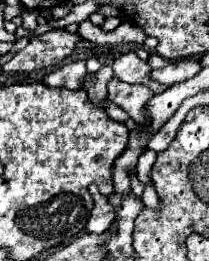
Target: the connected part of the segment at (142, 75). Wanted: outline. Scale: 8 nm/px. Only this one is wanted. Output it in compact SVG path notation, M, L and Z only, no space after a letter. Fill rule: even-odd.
M128 52L128 54L122 54L114 64L112 64L112 70L114 70L114 76L120 78L122 82L128 82L128 84L144 84L148 86L154 94L162 92L164 86L156 84L152 78L150 78L150 68L148 64L138 58L136 54Z

